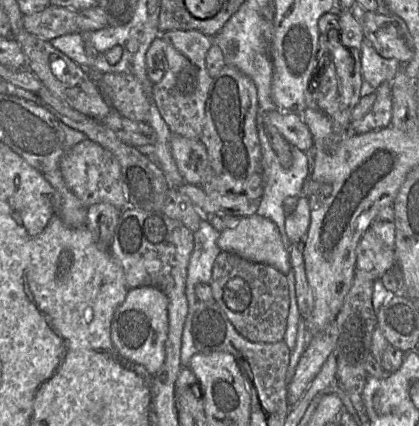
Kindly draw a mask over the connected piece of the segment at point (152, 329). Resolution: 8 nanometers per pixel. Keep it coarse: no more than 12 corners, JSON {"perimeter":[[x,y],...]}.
{"perimeter":[[130,289],[111,340],[155,375],[165,361],[167,296]]}

